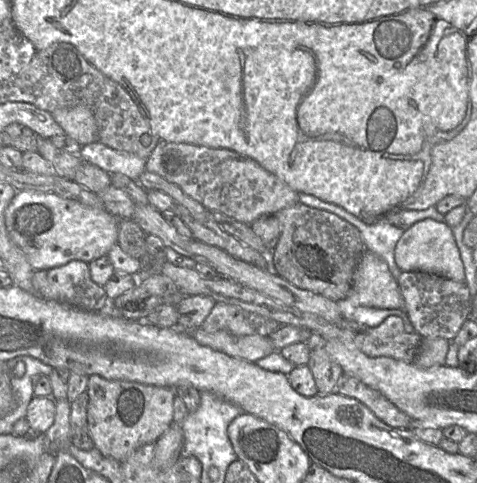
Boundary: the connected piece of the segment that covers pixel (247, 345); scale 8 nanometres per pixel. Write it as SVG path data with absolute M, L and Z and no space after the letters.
M202 328L186 331L202 346L253 363L276 351L270 337L235 336L226 331L207 333Z

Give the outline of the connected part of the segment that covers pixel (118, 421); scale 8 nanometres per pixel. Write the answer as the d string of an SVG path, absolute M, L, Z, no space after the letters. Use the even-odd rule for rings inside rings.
M91 375L87 384L88 428L95 447L119 462L143 445L155 443L173 423L174 388Z

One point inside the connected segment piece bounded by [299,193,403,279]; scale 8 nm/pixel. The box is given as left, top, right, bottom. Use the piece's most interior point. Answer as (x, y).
(380, 238)

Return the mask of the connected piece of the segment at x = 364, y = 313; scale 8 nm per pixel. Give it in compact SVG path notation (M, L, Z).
M350 298L337 301L337 306L342 316L350 321L367 327L376 327L389 316L397 316L402 319L407 333L415 332L404 309L381 309L353 304Z

